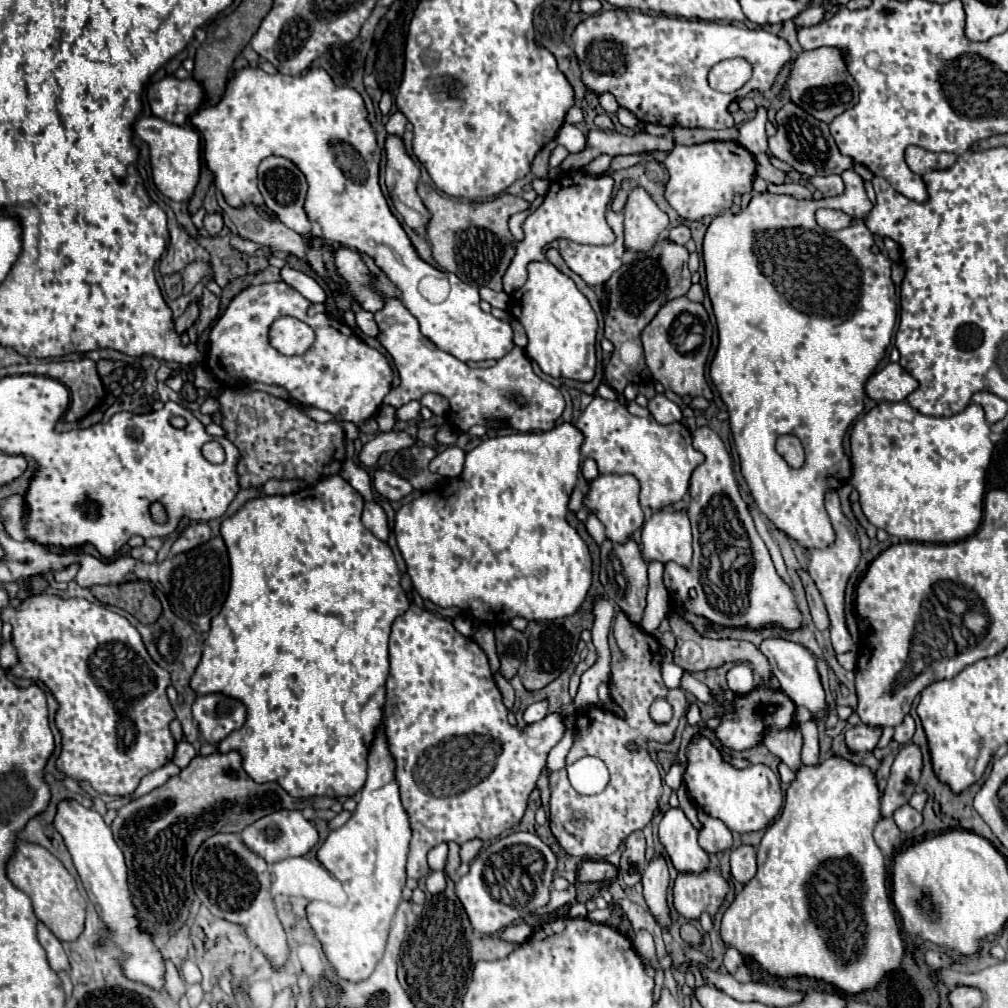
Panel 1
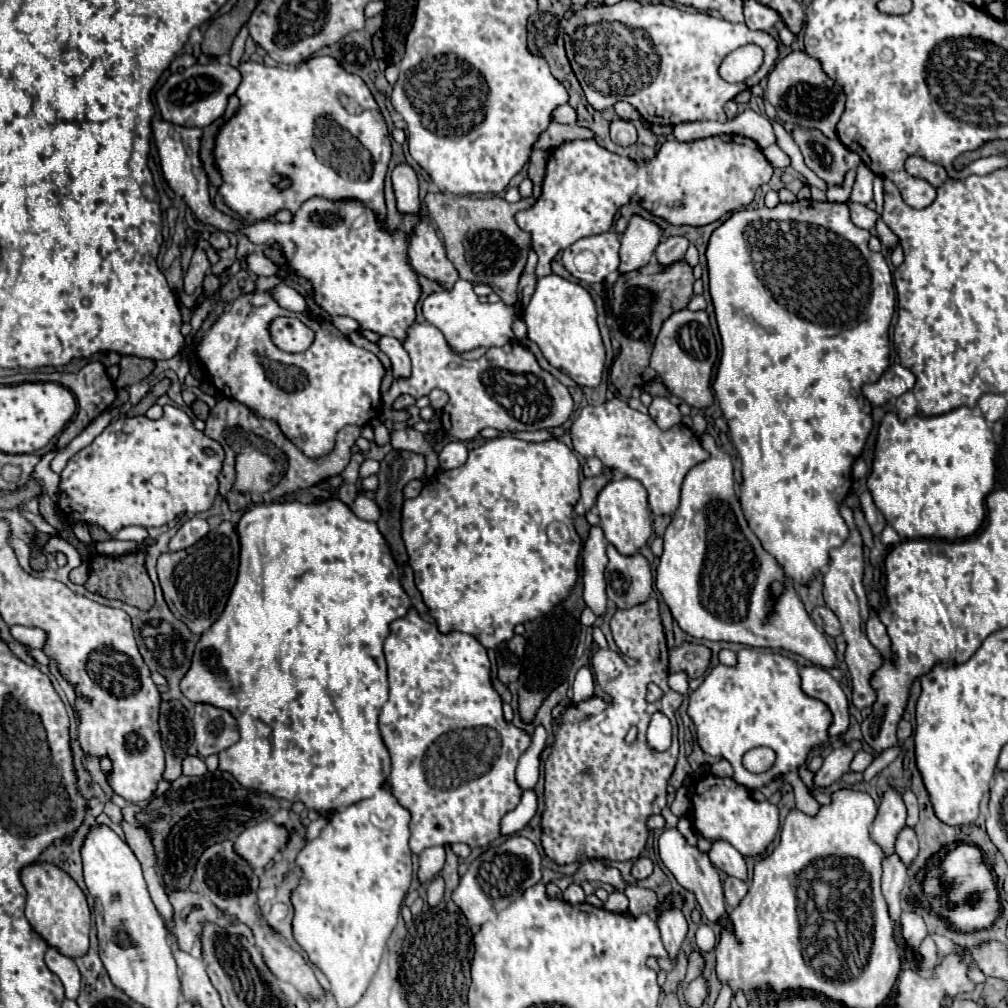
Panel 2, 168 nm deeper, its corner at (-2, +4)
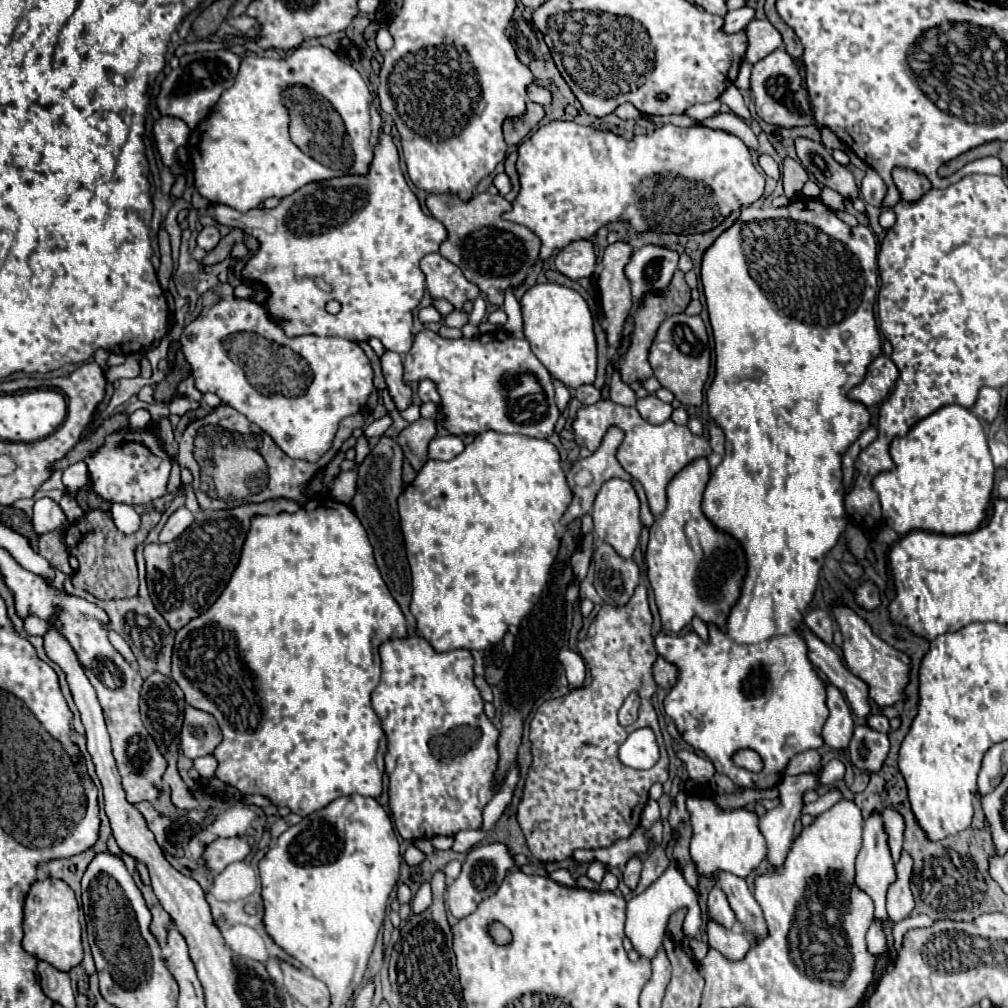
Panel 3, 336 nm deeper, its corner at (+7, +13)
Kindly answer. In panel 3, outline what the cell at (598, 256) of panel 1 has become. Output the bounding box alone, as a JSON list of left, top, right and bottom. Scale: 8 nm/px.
[555,241,595,281]

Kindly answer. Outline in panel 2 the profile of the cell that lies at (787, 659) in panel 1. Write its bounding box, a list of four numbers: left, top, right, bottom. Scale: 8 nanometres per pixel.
[800,664,848,736]

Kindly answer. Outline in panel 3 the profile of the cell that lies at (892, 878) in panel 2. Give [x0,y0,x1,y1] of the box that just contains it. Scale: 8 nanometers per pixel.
[867,921,885,957]

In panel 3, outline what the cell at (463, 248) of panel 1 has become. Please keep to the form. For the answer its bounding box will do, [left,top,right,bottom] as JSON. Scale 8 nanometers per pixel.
[427,193,541,307]

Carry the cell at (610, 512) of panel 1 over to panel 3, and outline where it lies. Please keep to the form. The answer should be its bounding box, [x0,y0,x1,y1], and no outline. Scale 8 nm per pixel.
[593,479,641,559]

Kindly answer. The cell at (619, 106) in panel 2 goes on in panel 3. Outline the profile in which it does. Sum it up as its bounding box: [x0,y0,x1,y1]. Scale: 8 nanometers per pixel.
[615,103,641,119]

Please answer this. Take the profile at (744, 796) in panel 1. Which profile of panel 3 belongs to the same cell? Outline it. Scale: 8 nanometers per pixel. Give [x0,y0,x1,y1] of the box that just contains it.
[687,795,767,879]

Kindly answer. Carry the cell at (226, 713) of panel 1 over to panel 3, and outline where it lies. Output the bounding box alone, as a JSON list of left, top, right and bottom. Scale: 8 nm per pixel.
[181,707,221,759]

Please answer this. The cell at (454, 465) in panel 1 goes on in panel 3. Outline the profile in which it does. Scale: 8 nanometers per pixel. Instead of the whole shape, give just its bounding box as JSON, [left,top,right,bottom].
[429,435,463,461]

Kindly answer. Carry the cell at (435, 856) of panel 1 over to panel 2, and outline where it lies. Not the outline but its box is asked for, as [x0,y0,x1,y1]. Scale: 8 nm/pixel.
[418,846,446,882]

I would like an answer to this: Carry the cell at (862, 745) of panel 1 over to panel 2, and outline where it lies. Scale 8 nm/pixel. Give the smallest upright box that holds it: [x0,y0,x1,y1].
[816,740,862,786]

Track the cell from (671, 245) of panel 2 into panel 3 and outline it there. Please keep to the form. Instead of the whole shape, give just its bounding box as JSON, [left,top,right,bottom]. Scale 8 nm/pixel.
[625,245,679,307]

